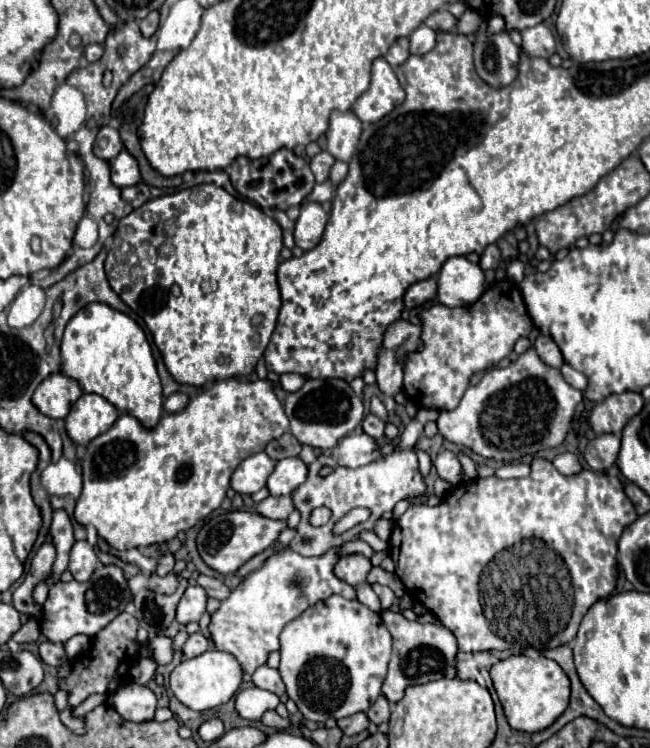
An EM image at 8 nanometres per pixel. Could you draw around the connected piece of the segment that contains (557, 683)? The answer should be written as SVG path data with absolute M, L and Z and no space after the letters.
M533 648L530 650L532 654L526 653L526 650L507 660L499 660L491 668L491 680L511 728L521 732L539 732L551 726L567 708L569 680L555 660L549 660L542 654L533 658Z

